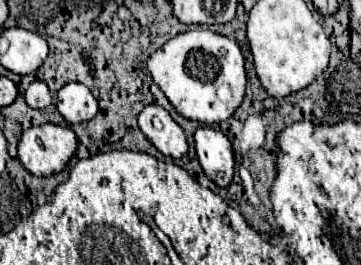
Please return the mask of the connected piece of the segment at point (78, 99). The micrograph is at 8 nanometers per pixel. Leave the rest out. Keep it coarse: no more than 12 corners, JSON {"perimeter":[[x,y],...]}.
{"perimeter":[[84,84],[58,90],[56,108],[66,122],[96,116],[98,100]]}

